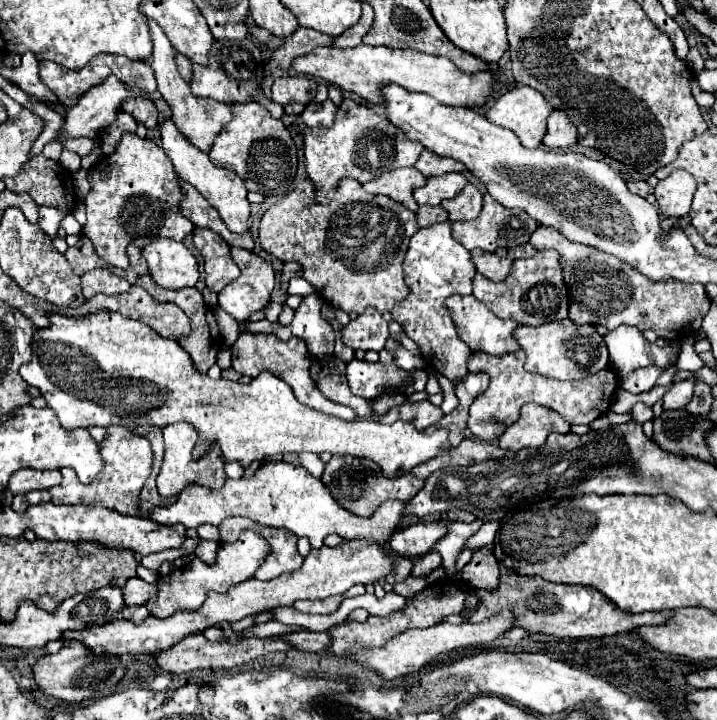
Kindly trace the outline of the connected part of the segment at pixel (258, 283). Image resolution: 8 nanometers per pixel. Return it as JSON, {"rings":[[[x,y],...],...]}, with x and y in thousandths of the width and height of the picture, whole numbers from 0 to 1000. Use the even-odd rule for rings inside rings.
{"rings":[[[324,344],[324,358],[338,381],[304,408],[304,422],[335,447],[377,419],[382,375],[368,358],[338,344]]]}

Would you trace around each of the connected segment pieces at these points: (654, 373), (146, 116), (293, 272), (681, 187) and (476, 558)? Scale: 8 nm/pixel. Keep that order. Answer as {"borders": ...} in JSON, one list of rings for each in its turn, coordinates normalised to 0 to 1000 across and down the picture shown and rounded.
{"borders":[[[[893,511],[893,514],[879,517],[876,522],[868,525],[868,539],[881,544],[881,547],[904,544],[904,542],[912,539],[921,519],[923,519],[921,511]]],[[[179,136],[179,139],[170,139],[173,144],[167,144],[167,150],[179,158],[184,158],[192,169],[218,169],[220,172],[220,156],[218,156],[218,147],[209,136]]],[[[399,364],[399,367],[396,367],[396,372],[393,372],[391,400],[393,400],[393,403],[399,403],[399,400],[402,400],[404,386],[410,386],[410,383],[421,383],[421,372],[418,372],[418,367],[413,367],[413,364]]],[[[954,236],[937,239],[932,247],[926,247],[912,261],[912,272],[921,286],[921,294],[929,303],[960,300],[960,289],[962,289],[968,264],[971,264],[971,253],[965,250],[965,242],[960,242]]],[[[681,761],[661,767],[656,781],[644,792],[644,807],[656,817],[692,819],[695,811],[695,781]]]]}

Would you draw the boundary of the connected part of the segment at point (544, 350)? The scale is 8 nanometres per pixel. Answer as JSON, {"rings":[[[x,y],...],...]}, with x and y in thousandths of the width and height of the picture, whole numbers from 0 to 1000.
{"rings":[[[775,444],[756,453],[722,453],[717,458],[717,469],[725,483],[734,489],[731,511],[736,517],[759,519],[775,528],[812,528],[826,522],[848,508],[848,483],[842,469],[823,450],[798,450],[798,444]]]}

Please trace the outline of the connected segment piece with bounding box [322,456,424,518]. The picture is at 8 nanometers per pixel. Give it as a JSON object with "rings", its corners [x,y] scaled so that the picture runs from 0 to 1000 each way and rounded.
{"rings":[[[463,633],[463,639],[452,650],[449,669],[457,675],[460,686],[469,692],[469,697],[477,706],[488,708],[497,717],[508,717],[508,719],[516,719],[536,694],[544,694],[544,692],[572,694],[591,675],[591,669],[583,667],[580,661],[575,661],[575,656],[561,658],[555,667],[544,667],[544,664],[533,661],[527,644],[519,644],[519,639],[494,636],[494,633]]]}

